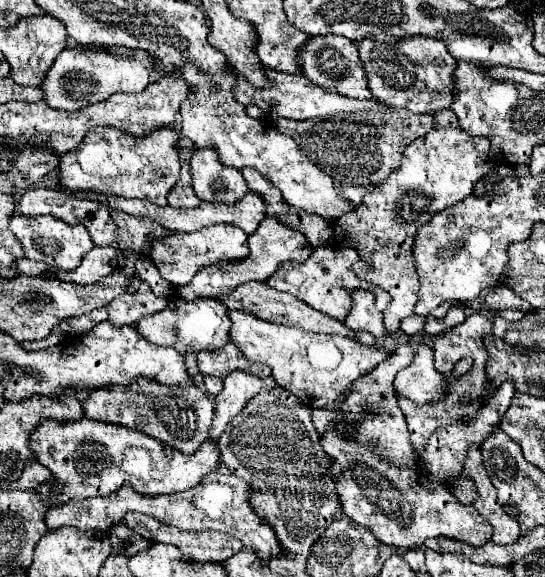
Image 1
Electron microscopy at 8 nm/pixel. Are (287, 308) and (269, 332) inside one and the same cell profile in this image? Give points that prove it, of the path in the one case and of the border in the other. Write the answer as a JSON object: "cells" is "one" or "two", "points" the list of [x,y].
{"cells":"two","points":[[229,309],[246,309],[248,312],[254,313],[263,319],[300,328],[300,330],[305,330],[305,332],[336,334]]}

